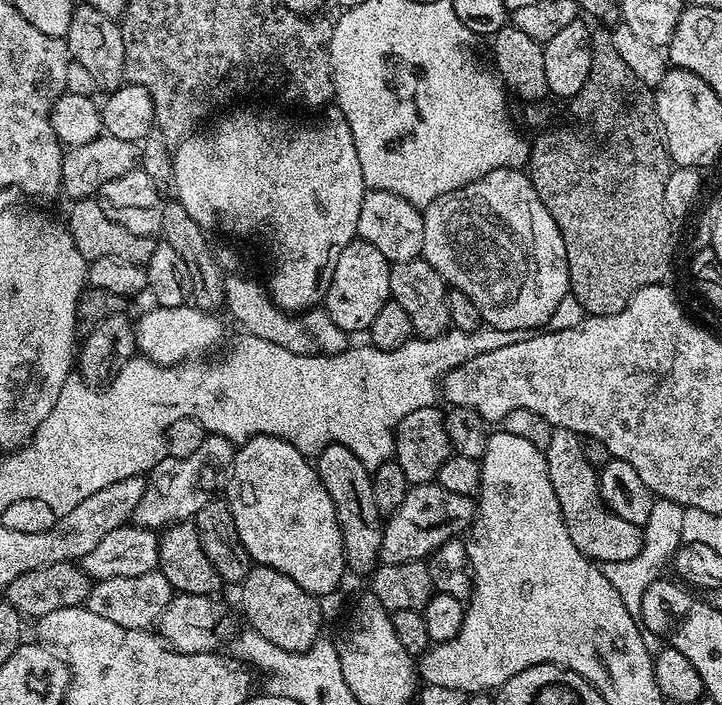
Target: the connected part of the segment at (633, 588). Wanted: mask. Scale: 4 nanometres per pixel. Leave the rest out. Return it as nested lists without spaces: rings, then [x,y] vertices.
[[[658,498],[650,515],[644,523],[642,529],[644,533],[643,548],[633,559],[627,559],[623,562],[608,562],[601,564],[606,580],[614,586],[615,590],[622,597],[622,602],[626,603],[626,610],[635,617],[639,617],[641,612],[642,595],[646,589],[656,579],[661,577],[662,568],[676,555],[676,551],[683,543],[681,538],[683,529],[683,515],[685,508],[682,504],[672,502],[669,499]]]

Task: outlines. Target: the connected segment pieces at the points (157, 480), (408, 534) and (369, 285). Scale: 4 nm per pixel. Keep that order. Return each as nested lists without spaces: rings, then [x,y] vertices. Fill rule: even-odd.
[[[215,434],[205,435],[202,446],[186,458],[165,455],[147,473],[142,502],[138,502],[132,520],[141,528],[153,530],[191,521],[206,502],[217,499],[227,489],[235,457],[233,441]]]
[[[435,482],[411,485],[402,506],[384,520],[380,564],[424,560],[431,556],[438,546],[463,537],[471,529],[477,507],[473,497],[454,494]]]
[[[359,238],[351,240],[342,250],[342,254],[338,254],[338,262],[334,266],[334,274],[328,283],[328,293],[324,295],[322,301],[330,322],[334,322],[334,326],[338,326],[343,332],[349,334],[355,334],[355,332],[360,332],[360,334],[367,333],[370,322],[374,322],[378,310],[382,310],[382,306],[390,299],[391,269],[392,264],[390,261],[375,246],[370,246],[370,242]]]

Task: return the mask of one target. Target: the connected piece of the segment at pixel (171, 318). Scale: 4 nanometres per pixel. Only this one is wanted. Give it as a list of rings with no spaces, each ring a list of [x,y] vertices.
[[[195,306],[182,308],[152,309],[139,321],[135,321],[136,347],[154,364],[171,366],[187,361],[189,358],[200,358],[203,352],[208,352],[224,336],[224,324],[219,315]]]

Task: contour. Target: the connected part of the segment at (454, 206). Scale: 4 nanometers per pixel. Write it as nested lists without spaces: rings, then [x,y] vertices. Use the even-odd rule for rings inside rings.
[[[503,168],[502,170],[490,170],[482,178],[454,190],[450,194],[440,196],[434,202],[430,202],[427,208],[423,209],[424,213],[424,251],[422,258],[442,274],[445,284],[453,289],[461,291],[474,302],[481,312],[482,321],[489,328],[498,330],[540,330],[547,325],[548,320],[558,309],[558,304],[562,298],[570,292],[568,286],[568,263],[566,262],[566,246],[562,242],[562,234],[550,218],[550,210],[542,206],[542,198],[538,198],[538,190],[534,190],[532,179],[528,177],[527,171],[518,168]]]

